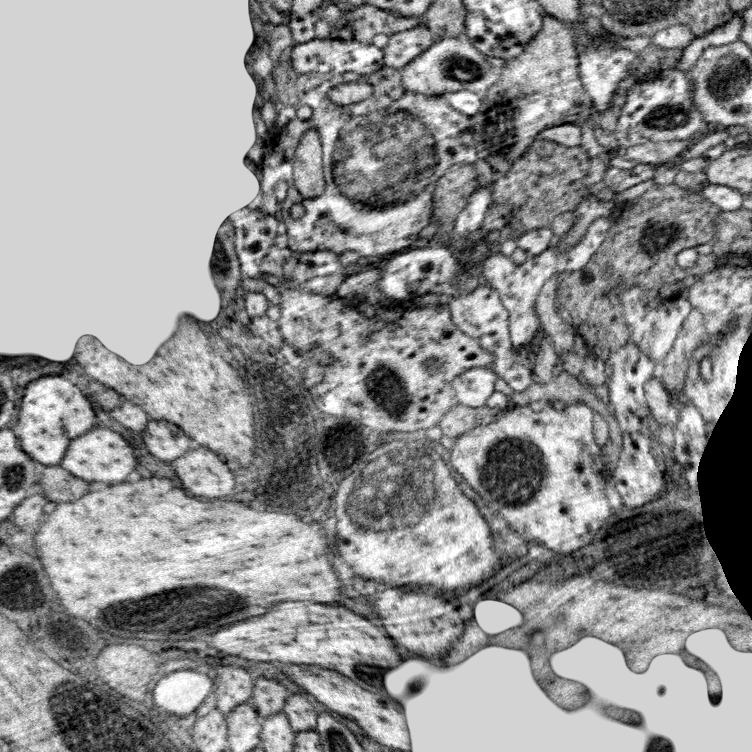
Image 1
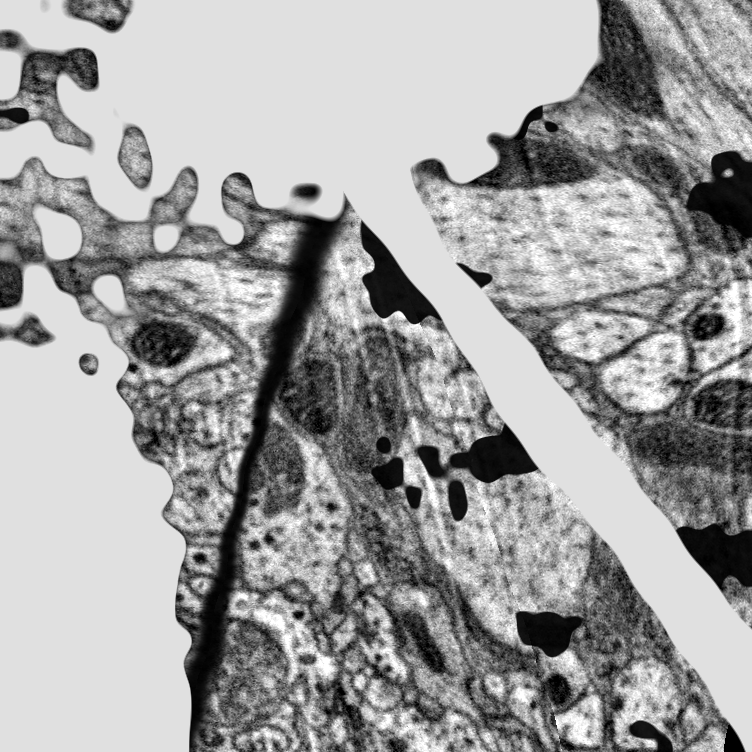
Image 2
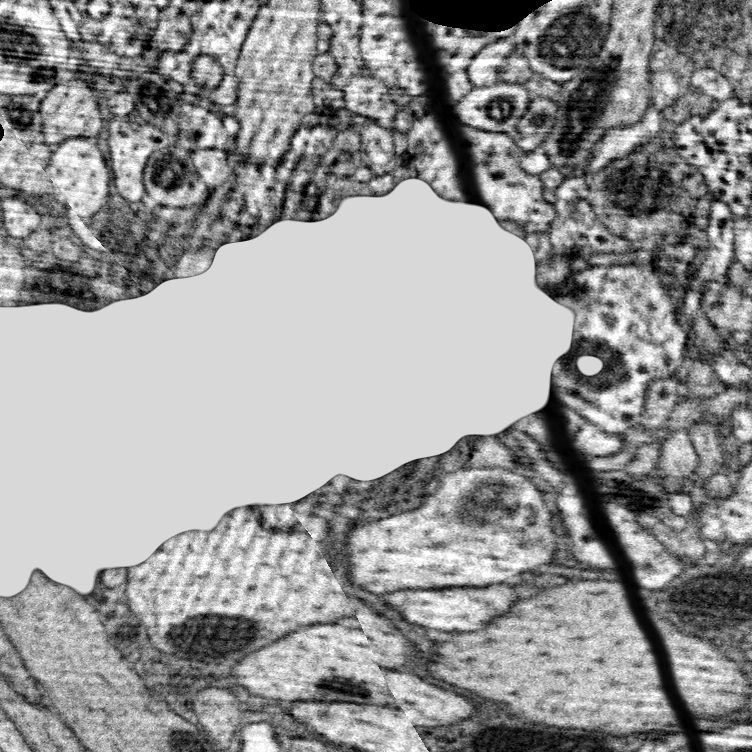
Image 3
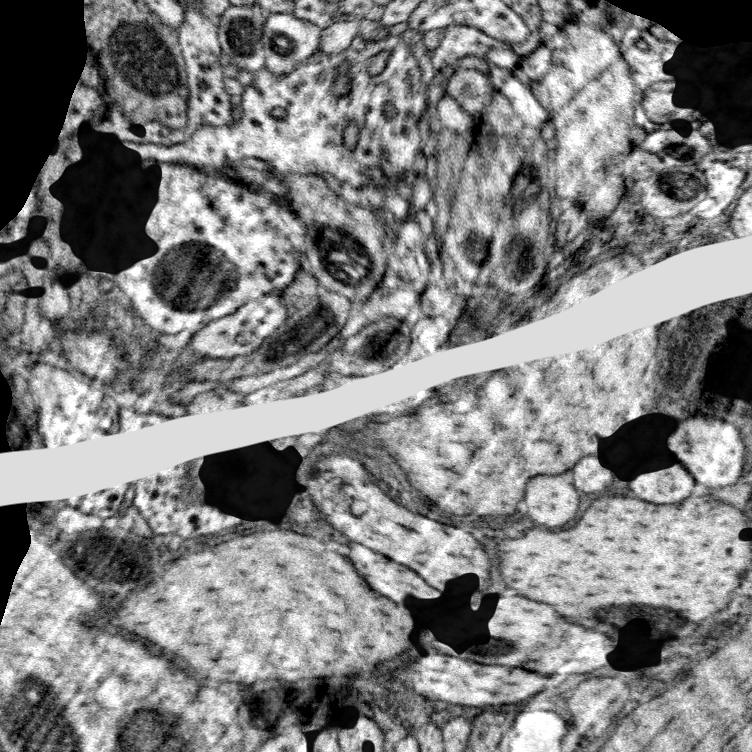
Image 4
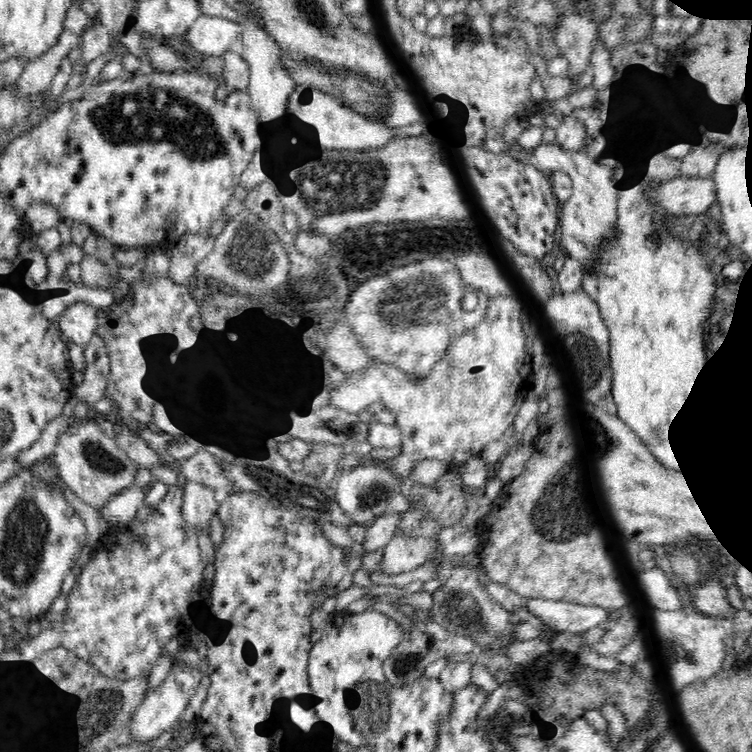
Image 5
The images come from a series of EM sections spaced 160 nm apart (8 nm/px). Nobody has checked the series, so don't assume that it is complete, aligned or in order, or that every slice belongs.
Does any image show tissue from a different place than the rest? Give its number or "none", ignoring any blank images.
5

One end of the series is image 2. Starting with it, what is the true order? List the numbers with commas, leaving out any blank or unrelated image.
2, 1, 3, 4

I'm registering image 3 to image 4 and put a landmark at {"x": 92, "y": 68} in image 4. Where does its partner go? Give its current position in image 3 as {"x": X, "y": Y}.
{"x": 705, "y": 203}

